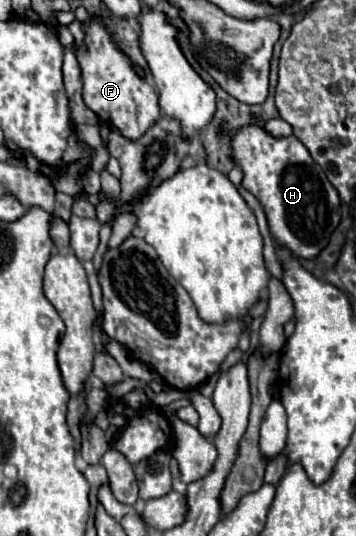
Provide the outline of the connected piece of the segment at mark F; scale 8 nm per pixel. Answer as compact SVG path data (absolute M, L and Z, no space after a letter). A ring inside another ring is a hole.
M91 17L89 23L81 23L81 31L85 35L85 49L77 41L73 43L73 49L81 67L85 105L125 137L141 137L149 129L149 125L153 125L161 117L157 91L133 69L131 59L117 45L115 33L105 17Z

